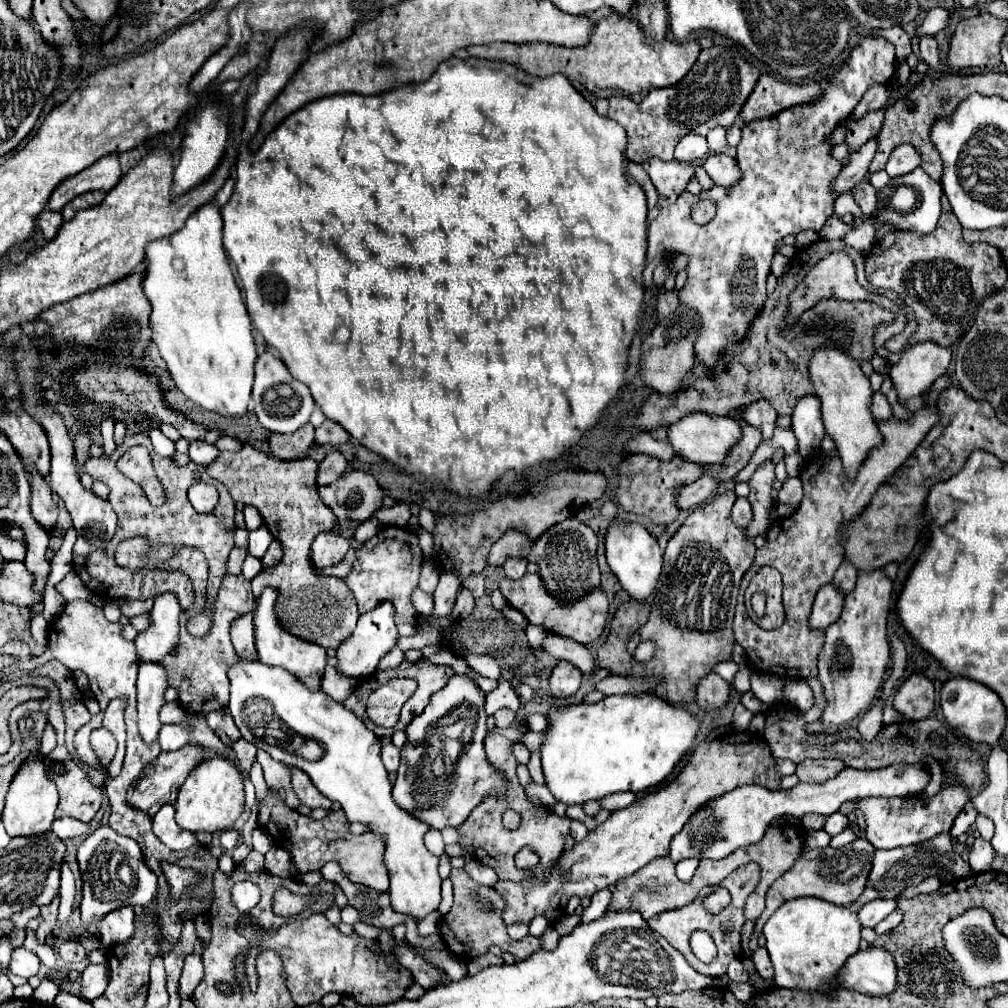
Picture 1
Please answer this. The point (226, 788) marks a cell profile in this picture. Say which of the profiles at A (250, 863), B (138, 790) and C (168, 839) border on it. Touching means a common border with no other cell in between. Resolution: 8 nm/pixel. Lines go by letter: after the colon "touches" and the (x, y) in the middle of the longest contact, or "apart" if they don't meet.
A: apart
B: touches (184, 781)
C: touches (178, 824)

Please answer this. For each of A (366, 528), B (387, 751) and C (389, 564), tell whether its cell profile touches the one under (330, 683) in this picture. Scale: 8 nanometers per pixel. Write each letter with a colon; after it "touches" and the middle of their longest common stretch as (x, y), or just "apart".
A: apart
B: apart
C: apart

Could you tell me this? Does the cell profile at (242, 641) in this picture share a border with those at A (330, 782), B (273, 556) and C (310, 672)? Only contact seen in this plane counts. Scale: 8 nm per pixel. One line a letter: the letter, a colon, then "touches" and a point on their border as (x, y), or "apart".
A: touches (248, 659)
B: apart
C: touches (254, 635)

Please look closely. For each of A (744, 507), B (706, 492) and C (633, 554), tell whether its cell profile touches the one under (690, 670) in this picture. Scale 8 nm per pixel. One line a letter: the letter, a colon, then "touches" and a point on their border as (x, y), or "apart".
A: touches (733, 518)
B: touches (705, 502)
C: touches (659, 577)

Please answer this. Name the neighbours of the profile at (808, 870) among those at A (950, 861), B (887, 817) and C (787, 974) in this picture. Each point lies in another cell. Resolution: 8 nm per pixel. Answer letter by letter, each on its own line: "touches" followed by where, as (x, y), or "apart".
A: touches (866, 880)
B: touches (869, 841)
C: touches (799, 897)

